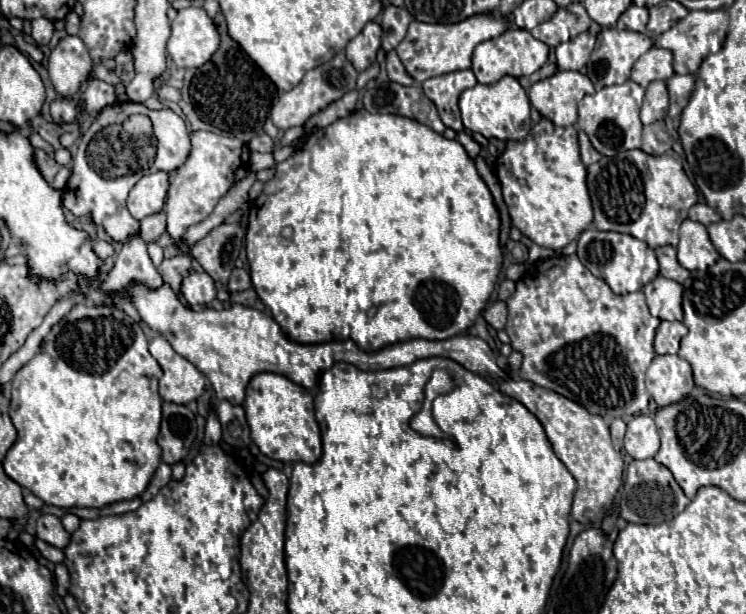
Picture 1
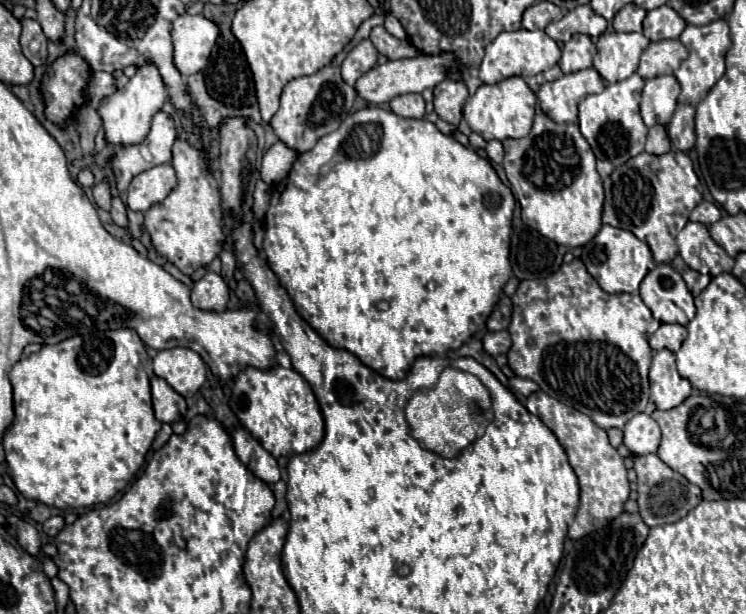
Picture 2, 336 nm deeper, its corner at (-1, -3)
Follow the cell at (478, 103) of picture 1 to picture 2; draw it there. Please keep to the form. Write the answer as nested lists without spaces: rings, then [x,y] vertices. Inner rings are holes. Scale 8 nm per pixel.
[[[509,77],[495,85],[481,85],[477,93],[467,99],[463,107],[463,117],[471,127],[471,131],[479,133],[485,141],[491,141],[491,139],[505,141],[509,137],[519,139],[531,131],[535,105],[537,105],[537,97],[529,89],[529,85],[521,77]]]

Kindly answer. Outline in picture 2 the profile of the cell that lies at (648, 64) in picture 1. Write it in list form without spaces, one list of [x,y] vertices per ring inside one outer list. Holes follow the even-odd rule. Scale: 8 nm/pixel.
[[[663,39],[663,41],[649,43],[649,47],[641,55],[637,73],[643,79],[651,79],[657,75],[671,75],[679,69],[681,61],[685,61],[687,55],[689,51],[683,47],[679,39]]]

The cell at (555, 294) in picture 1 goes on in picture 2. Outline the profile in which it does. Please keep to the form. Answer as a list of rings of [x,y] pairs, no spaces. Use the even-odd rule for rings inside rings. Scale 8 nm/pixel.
[[[575,259],[573,263],[563,263],[561,269],[545,279],[531,279],[531,281],[521,281],[519,287],[517,287],[517,293],[511,297],[513,301],[513,319],[511,319],[511,325],[509,325],[509,335],[511,335],[511,351],[509,351],[509,367],[513,369],[515,375],[519,377],[525,377],[525,379],[533,379],[541,391],[545,391],[547,395],[559,399],[561,403],[589,415],[593,419],[595,425],[603,427],[603,429],[611,429],[611,427],[617,427],[617,429],[623,429],[623,425],[637,413],[645,411],[645,405],[649,401],[649,379],[647,379],[647,371],[649,371],[649,365],[651,365],[651,347],[649,347],[649,337],[660,327],[661,323],[657,321],[649,307],[641,301],[639,295],[629,295],[629,293],[619,293],[619,295],[611,295],[611,293],[605,293],[599,283],[595,283],[595,279],[591,279],[591,275],[587,273],[587,269],[583,267],[583,261]]]

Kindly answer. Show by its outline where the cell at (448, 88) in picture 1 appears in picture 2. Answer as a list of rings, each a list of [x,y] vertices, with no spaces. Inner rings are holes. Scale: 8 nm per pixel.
[[[441,81],[439,85],[435,85],[433,105],[435,105],[435,113],[439,115],[439,119],[443,119],[451,125],[459,125],[461,109],[463,109],[463,103],[465,103],[467,95],[469,93],[467,93],[465,83]]]

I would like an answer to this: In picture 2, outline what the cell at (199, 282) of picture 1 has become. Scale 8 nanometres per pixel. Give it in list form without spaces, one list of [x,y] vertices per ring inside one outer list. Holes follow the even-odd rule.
[[[207,271],[205,277],[193,285],[191,301],[203,311],[225,311],[229,301],[229,287],[221,275]]]

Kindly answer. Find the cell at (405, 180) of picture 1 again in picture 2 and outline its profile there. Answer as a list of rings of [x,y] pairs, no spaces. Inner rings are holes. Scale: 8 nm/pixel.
[[[367,107],[349,115],[337,131],[325,135],[317,145],[301,153],[293,163],[287,179],[273,187],[271,205],[265,215],[263,251],[269,267],[275,271],[281,285],[287,289],[297,313],[333,347],[347,349],[359,357],[367,367],[387,379],[403,379],[413,361],[421,355],[443,357],[451,349],[459,349],[473,333],[485,327],[505,283],[511,277],[509,243],[511,243],[511,217],[515,197],[507,185],[497,177],[491,163],[479,157],[473,149],[463,147],[453,137],[443,135],[429,119],[403,119],[393,111],[381,107]]]

